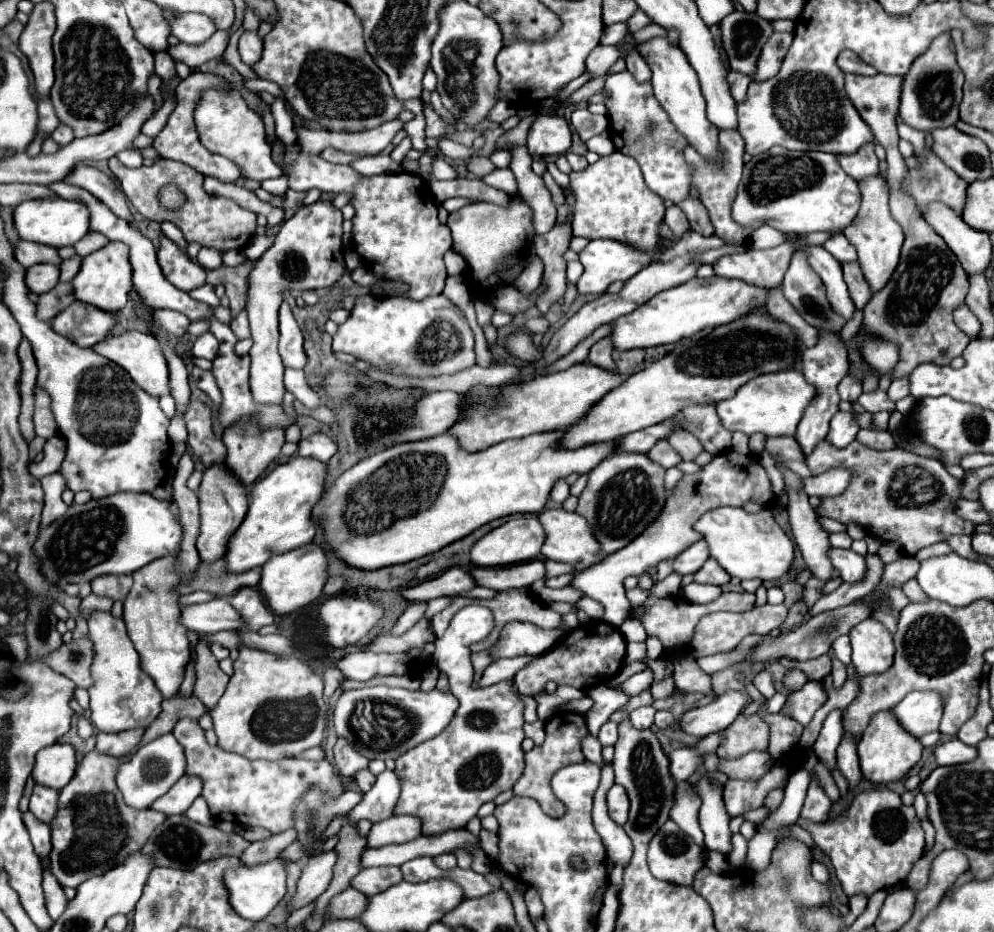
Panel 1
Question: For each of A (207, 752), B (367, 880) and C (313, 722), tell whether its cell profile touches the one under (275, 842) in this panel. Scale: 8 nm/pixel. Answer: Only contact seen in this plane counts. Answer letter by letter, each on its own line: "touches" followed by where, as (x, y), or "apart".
A: touches (282, 832)
B: apart
C: apart

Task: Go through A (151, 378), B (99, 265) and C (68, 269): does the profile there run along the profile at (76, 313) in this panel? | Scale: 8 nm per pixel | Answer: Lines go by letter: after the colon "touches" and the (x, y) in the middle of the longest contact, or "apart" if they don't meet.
A: touches (96, 343)
B: touches (95, 307)
C: apart

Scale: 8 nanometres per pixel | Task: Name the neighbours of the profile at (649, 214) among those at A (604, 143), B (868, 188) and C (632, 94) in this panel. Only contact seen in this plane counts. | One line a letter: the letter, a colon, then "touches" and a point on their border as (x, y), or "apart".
A: touches (609, 154)
B: apart
C: touches (641, 173)

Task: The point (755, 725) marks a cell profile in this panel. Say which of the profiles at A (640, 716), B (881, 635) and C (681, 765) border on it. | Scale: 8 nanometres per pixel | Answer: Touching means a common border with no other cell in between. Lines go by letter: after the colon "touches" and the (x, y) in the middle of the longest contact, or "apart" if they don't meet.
A: apart
B: apart
C: touches (721, 741)

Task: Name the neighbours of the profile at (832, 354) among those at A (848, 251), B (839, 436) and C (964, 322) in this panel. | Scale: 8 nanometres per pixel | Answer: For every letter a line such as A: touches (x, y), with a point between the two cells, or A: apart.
A: apart
B: touches (830, 423)
C: apart

